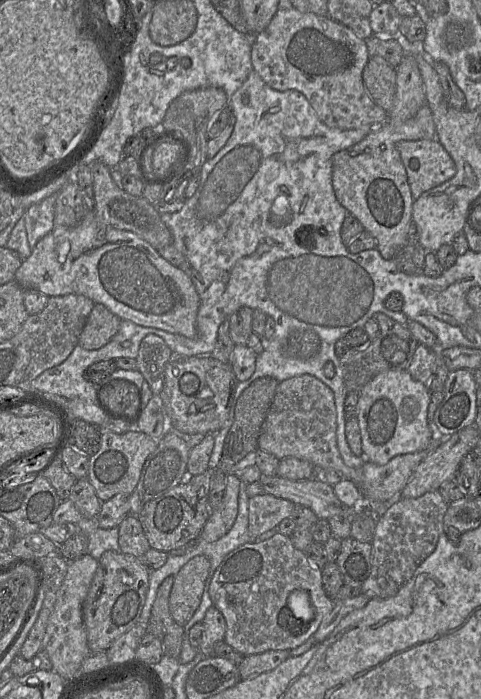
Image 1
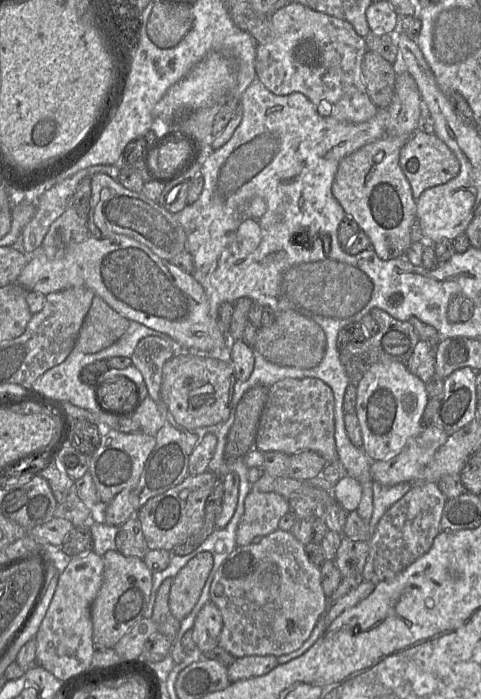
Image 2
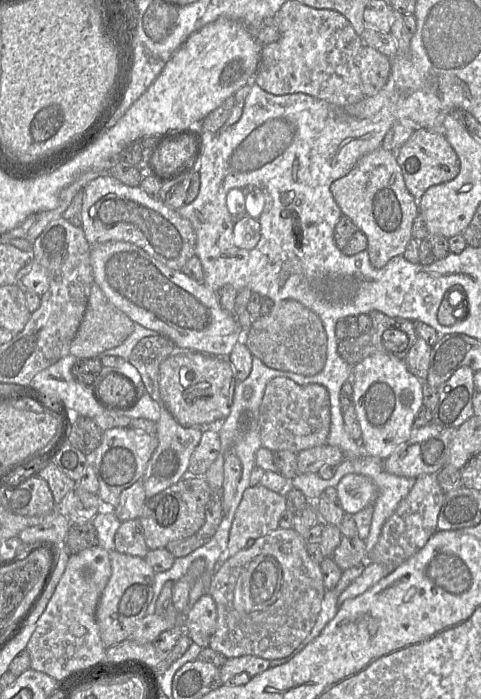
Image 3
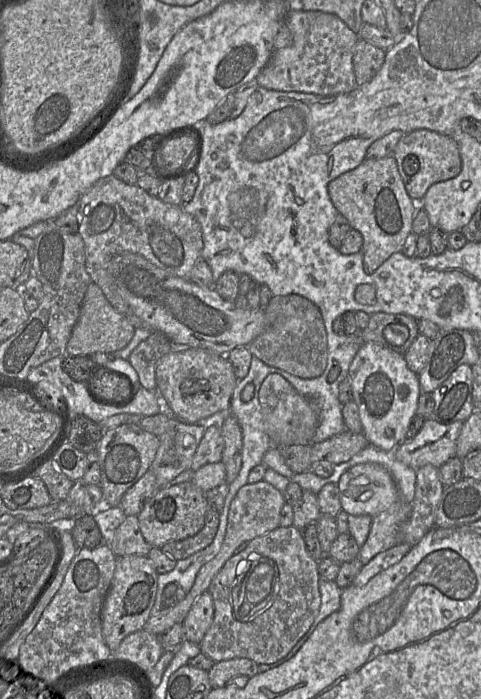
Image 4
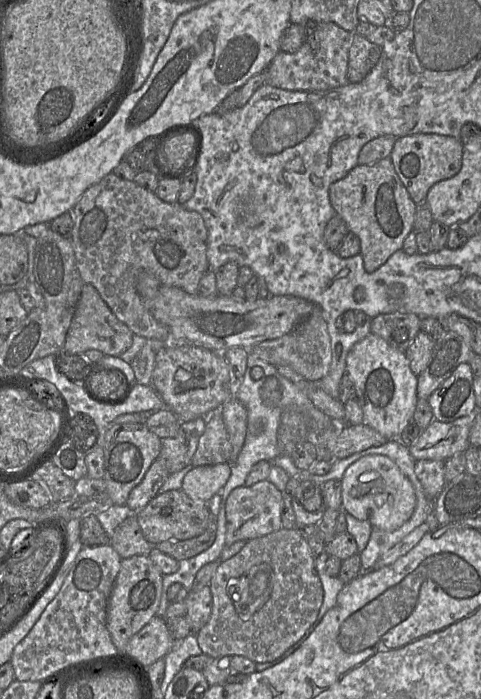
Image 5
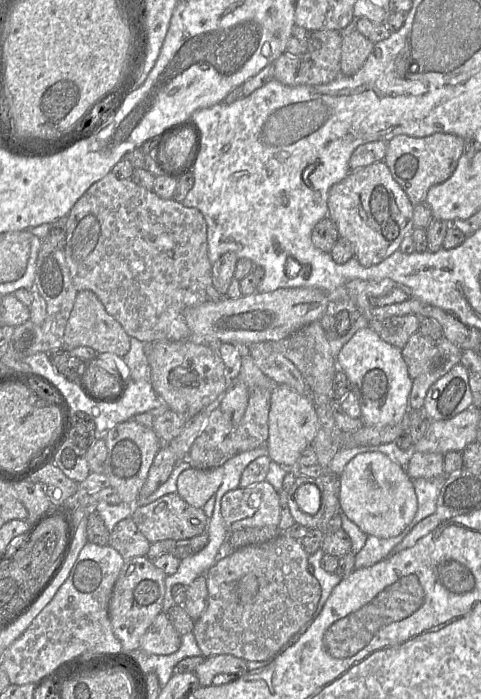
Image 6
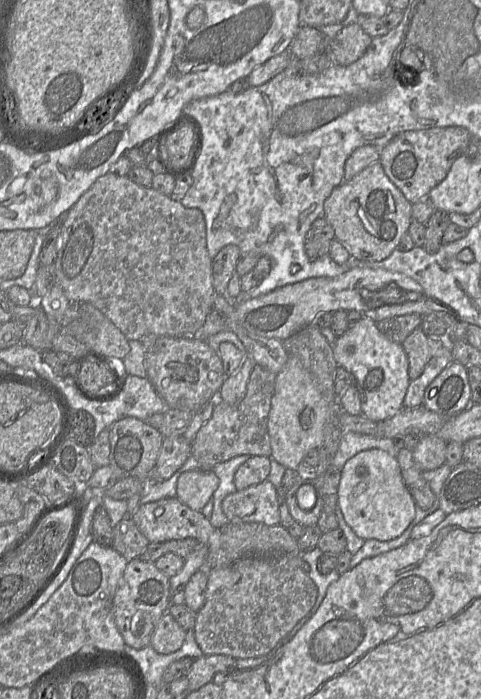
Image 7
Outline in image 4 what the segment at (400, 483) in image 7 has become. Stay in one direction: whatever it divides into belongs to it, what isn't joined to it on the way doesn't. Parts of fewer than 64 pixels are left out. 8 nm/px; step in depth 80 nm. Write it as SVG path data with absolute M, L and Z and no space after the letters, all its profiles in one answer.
M357 464L345 471L337 484L342 510L348 514L375 517L397 508L396 484L381 465Z

